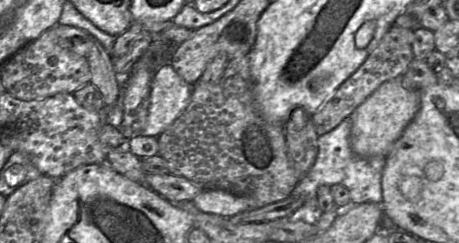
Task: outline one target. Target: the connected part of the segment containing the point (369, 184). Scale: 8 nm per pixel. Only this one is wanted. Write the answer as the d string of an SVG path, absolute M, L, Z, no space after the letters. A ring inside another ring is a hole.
M348 116L333 130L318 136L318 153L311 169L300 179L292 195L303 198L303 204L291 216L291 220L303 220L307 224L316 224L320 216L317 202L317 189L322 185L341 184L349 191L352 204L382 203L382 171L386 156L364 157L357 155L351 148L351 120Z

